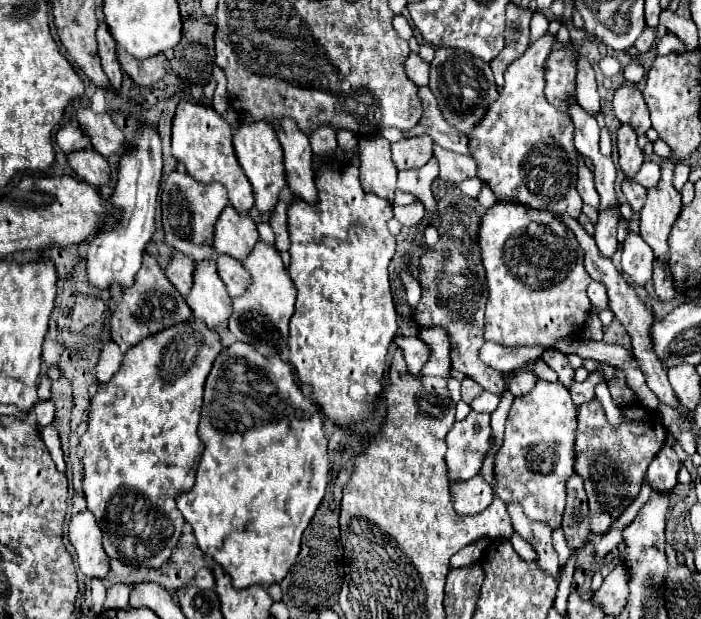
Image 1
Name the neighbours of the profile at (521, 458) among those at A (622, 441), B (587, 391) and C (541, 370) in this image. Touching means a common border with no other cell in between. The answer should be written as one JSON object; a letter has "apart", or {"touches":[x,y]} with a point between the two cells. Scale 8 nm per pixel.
{"A":{"touches":[574,454]},"B":{"touches":[571,399]},"C":{"touches":[546,380]}}

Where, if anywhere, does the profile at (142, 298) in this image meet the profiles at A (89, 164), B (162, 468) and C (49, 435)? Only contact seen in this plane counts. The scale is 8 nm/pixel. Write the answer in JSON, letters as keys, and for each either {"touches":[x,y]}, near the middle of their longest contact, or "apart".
{"A":"apart","B":{"touches":[157,331]},"C":"apart"}

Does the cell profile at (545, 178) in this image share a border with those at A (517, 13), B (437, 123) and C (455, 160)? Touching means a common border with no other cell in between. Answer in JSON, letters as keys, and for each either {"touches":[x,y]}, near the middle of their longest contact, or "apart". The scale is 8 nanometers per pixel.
{"A":{"touches":[509,64]},"B":{"touches":[467,143]},"C":{"touches":[473,162]}}

